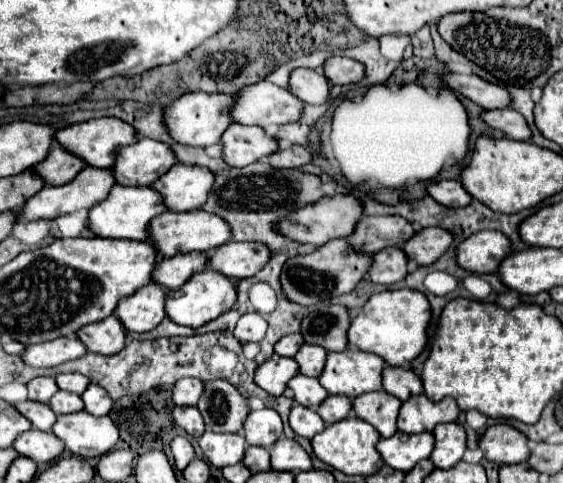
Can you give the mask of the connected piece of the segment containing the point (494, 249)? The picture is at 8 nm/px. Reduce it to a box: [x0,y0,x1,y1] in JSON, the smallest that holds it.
[456,231,510,275]

